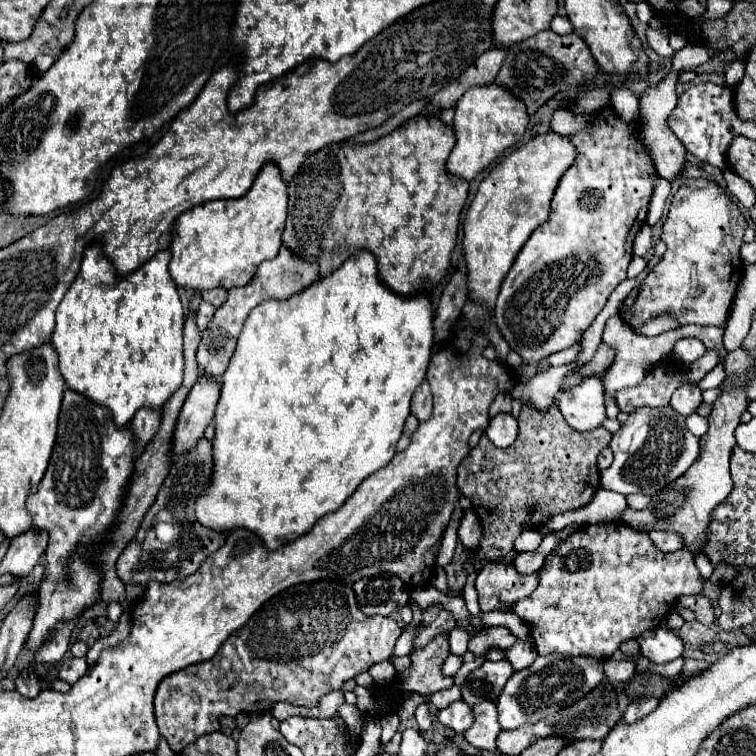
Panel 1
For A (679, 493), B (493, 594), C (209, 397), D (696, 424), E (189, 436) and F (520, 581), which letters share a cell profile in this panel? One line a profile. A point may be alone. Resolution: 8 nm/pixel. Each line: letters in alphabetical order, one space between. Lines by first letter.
A
B F
C E
D

